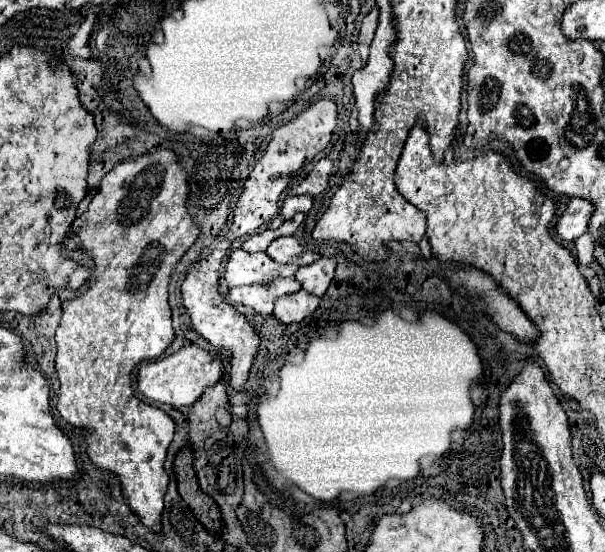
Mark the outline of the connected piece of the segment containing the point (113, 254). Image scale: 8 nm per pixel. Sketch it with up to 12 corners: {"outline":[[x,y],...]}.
{"outline":[[168,150],[120,162],[70,230],[56,408],[162,530],[174,420],[132,370],[174,340],[200,232]]}

